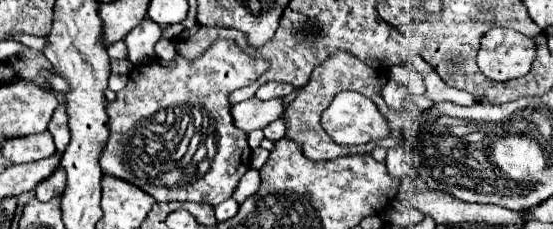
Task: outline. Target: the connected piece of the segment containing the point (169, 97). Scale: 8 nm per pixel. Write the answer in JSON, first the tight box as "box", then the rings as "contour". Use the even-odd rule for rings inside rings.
{"box":[99,39,269,207],"contour":[[[217,39],[195,61],[177,55],[173,61],[155,59],[147,63],[147,67],[133,67],[127,85],[117,93],[117,99],[107,101],[105,107],[109,117],[109,139],[99,155],[103,175],[131,183],[159,203],[197,201],[215,207],[229,199],[239,179],[249,169],[251,147],[247,145],[247,135],[231,123],[231,105],[227,103],[227,97],[231,91],[255,83],[269,69],[267,65],[265,59],[247,55],[235,41]]]}

